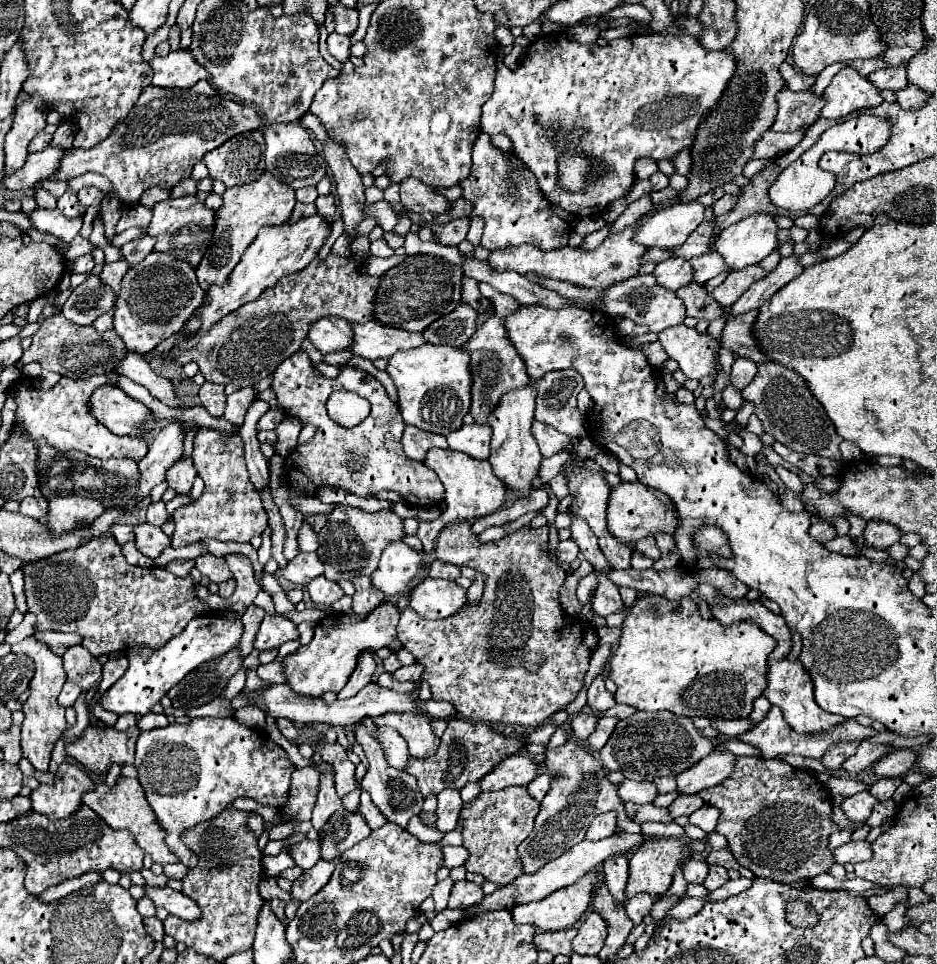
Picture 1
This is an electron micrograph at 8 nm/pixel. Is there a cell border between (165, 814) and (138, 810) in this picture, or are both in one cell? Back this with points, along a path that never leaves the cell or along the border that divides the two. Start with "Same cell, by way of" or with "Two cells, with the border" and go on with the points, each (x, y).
Two cells, with the border (137, 777), (144, 789), (146, 800), (152, 812), (154, 812), (155, 821), (164, 829), (166, 846), (169, 847), (172, 854), (178, 857), (179, 861)

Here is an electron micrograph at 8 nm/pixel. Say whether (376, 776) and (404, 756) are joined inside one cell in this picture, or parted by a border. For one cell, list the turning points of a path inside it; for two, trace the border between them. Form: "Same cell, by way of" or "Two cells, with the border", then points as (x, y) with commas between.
Two cells, with the border (379, 727), (375, 737), (382, 745), (386, 762), (397, 769), (406, 770)

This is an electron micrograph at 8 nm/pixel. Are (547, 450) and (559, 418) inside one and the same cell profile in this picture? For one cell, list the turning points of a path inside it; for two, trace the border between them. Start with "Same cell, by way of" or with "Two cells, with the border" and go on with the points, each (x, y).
Two cells, with the border (535, 420), (553, 426), (556, 430), (559, 430), (560, 432), (567, 434), (567, 437), (573, 438), (574, 443)

